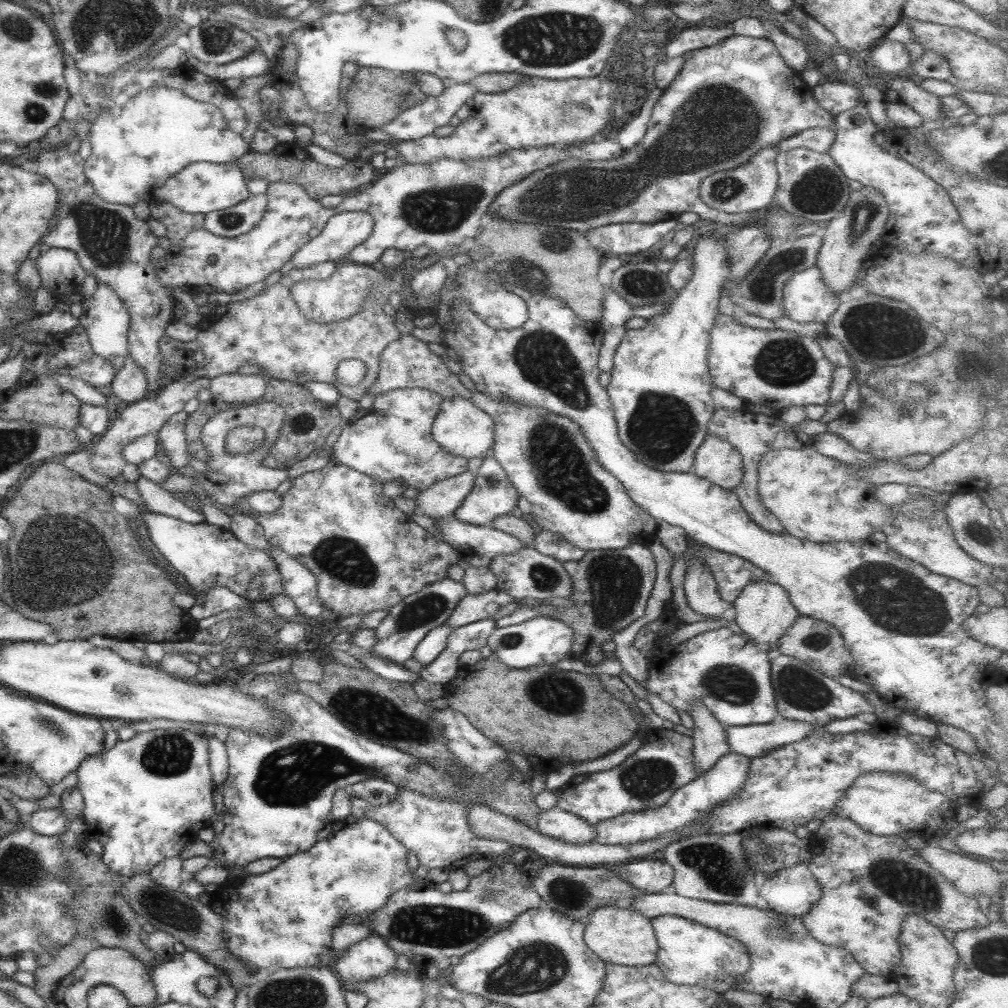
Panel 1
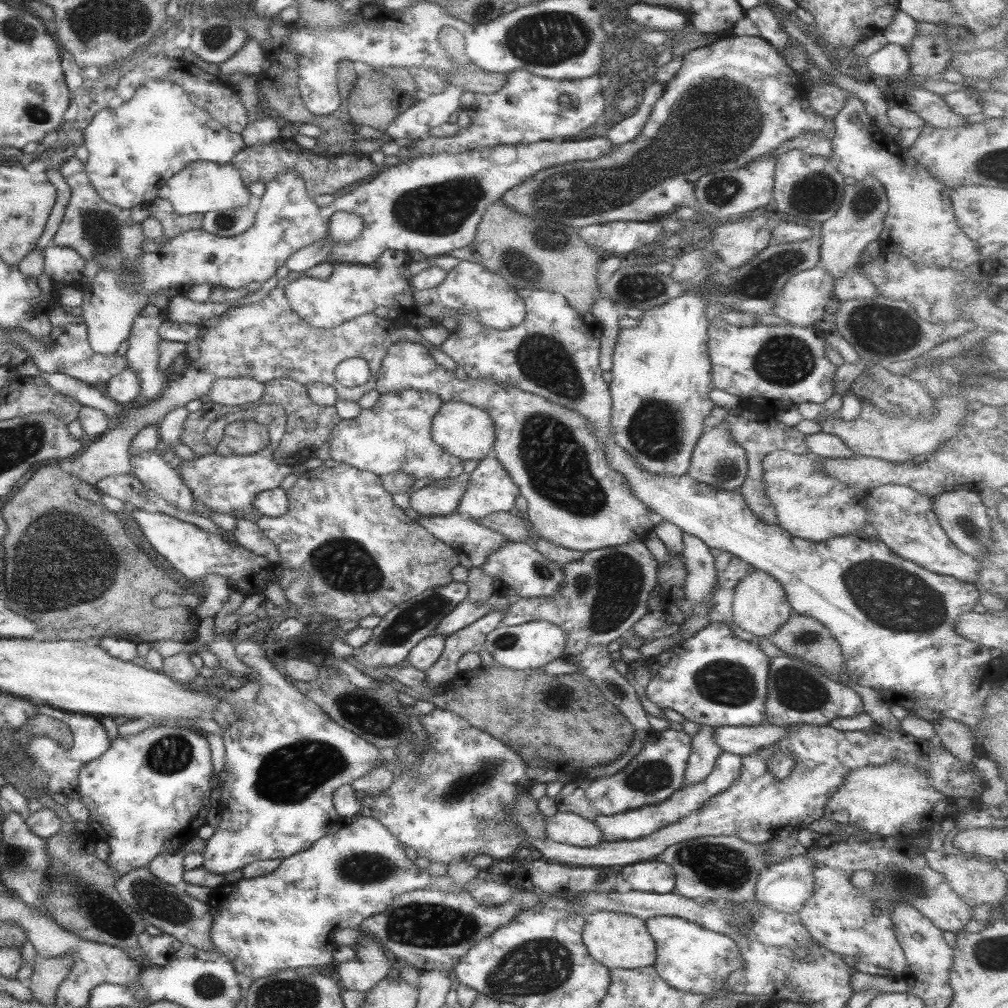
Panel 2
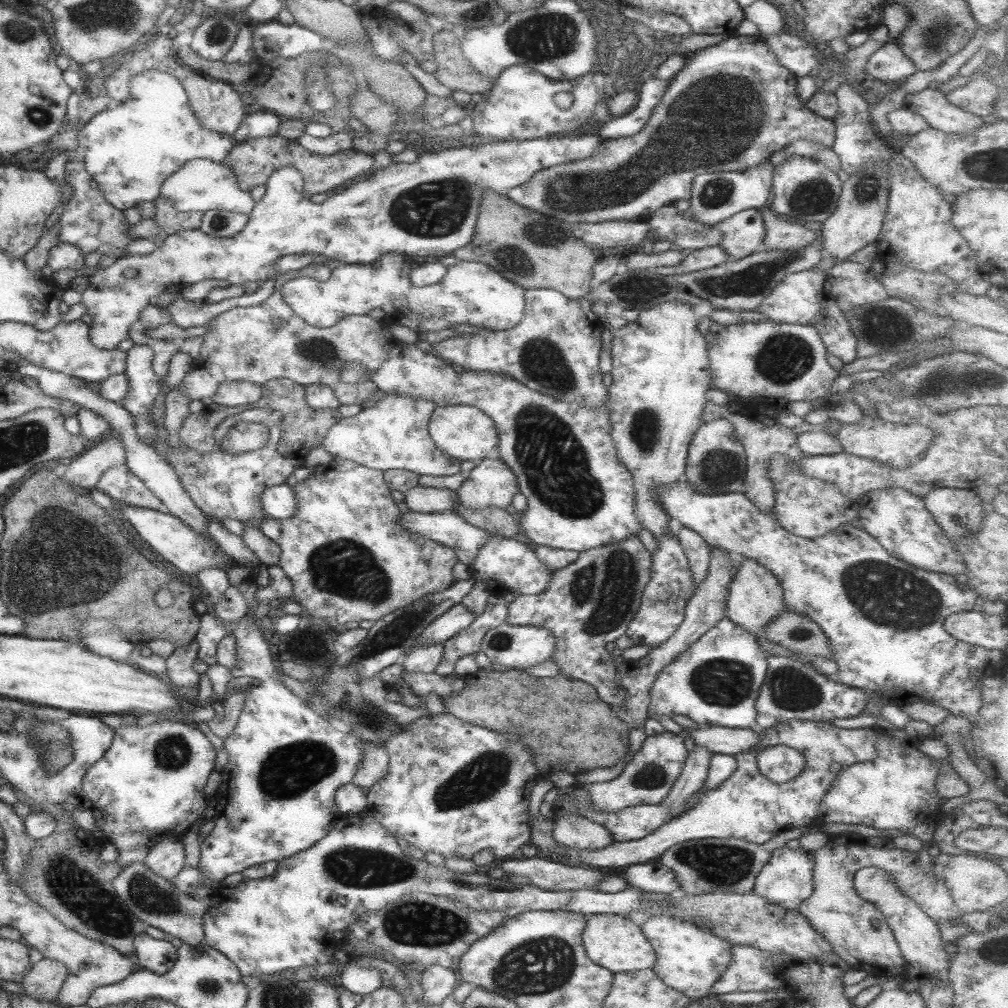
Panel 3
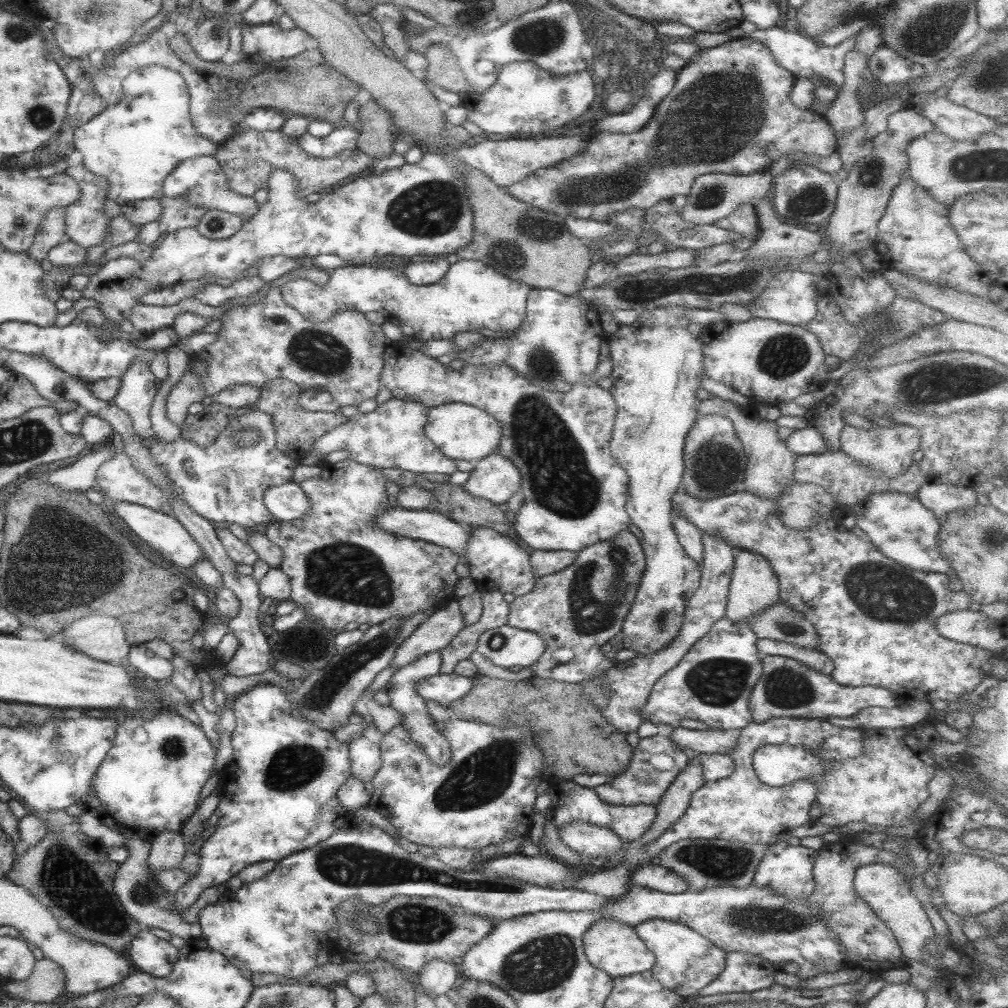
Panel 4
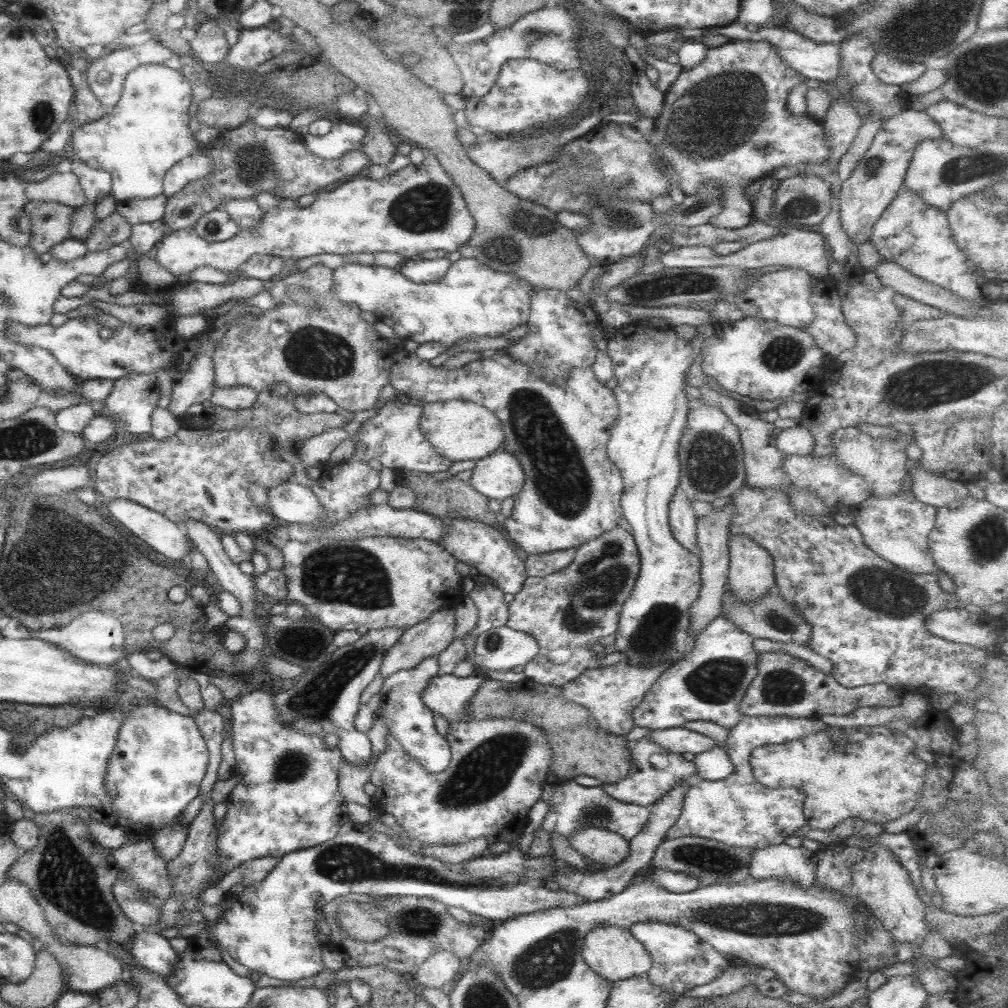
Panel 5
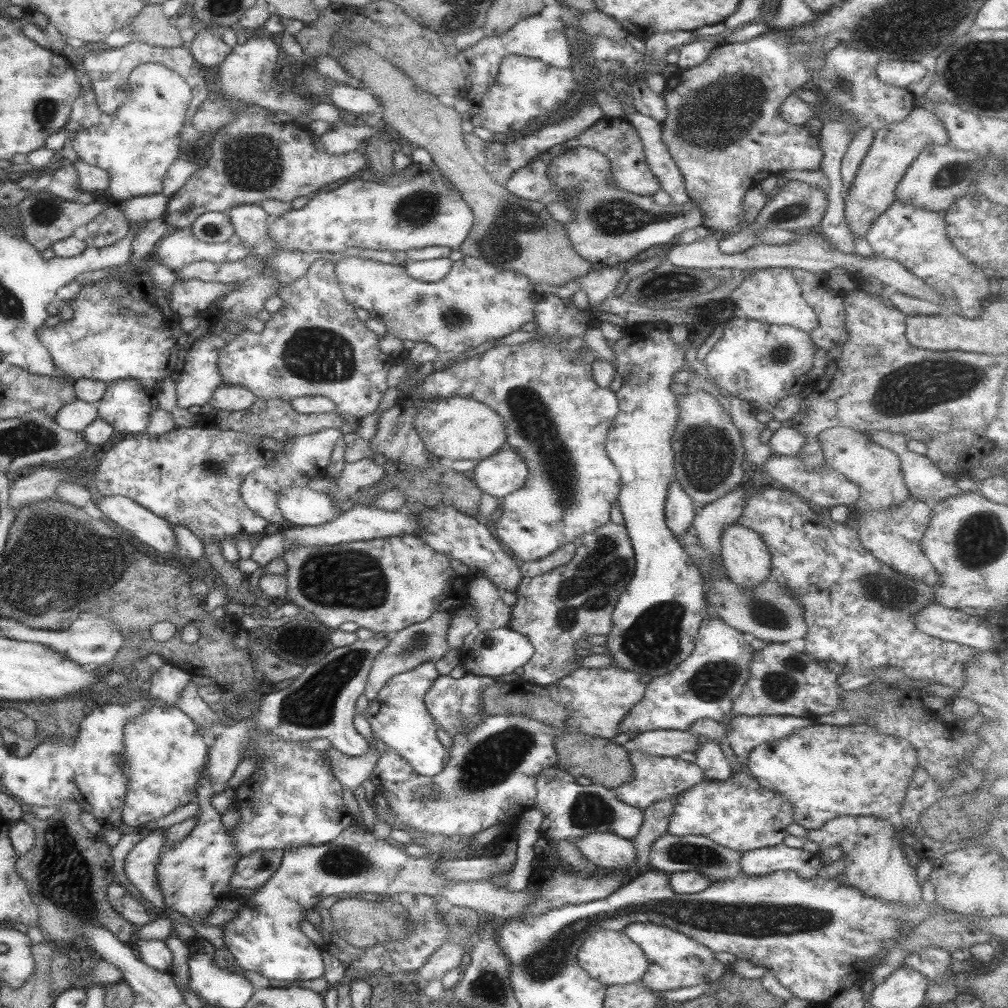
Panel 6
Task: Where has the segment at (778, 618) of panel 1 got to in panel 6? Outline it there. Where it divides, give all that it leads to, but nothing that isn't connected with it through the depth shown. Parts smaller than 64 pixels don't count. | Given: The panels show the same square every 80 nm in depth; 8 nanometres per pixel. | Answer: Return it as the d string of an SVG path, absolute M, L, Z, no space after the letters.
M737 522L728 524L719 535L720 566L725 575L736 585L753 587L769 576L770 554L761 537L753 529L745 528Z

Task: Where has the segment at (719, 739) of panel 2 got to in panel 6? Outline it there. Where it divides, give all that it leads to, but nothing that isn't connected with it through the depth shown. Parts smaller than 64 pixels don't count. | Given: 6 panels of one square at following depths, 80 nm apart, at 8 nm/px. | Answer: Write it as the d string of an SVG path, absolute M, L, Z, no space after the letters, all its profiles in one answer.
M648 730L636 733L629 741L629 750L637 750L647 756L677 757L684 752L694 753L701 746L698 738L689 730Z

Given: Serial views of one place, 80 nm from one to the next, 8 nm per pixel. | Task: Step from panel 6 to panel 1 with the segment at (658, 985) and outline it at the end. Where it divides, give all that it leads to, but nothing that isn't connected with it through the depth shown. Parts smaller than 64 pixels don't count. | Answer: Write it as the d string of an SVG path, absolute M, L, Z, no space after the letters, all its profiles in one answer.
M672 914L656 916L650 923L658 946L654 965L671 984L698 986L722 994L750 967L746 948L731 936Z

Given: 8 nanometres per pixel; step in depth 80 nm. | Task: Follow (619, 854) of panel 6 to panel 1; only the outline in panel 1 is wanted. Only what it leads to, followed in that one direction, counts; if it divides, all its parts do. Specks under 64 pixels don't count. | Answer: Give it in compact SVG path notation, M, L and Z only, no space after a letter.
M562 808L540 810L536 816L536 830L545 836L569 844L593 843L596 835L594 825L586 823Z

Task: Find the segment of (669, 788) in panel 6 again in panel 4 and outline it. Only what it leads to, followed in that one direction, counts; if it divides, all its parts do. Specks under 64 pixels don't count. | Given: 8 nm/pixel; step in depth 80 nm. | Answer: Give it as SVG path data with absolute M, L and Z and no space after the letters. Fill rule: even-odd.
M655 735L649 736L649 738L641 738L637 742L637 747L632 751L626 769L621 774L611 777L606 783L593 788L593 792L596 792L597 796L605 801L605 804L621 806L633 806L637 803L656 805L672 780L677 774L685 770L688 761L681 749L675 747L666 737ZM656 754L671 756L673 766L670 770L657 770L649 764L649 758Z

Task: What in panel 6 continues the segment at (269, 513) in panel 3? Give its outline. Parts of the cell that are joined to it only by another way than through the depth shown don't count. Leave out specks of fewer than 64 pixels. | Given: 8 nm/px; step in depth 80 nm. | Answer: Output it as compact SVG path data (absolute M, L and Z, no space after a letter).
M309 487L282 488L276 505L287 525L297 527L319 526L340 513L329 495Z

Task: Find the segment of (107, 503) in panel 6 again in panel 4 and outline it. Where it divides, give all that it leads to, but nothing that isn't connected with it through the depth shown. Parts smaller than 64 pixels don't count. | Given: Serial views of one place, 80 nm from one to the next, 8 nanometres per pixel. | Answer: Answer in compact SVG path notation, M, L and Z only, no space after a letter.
M120 502L115 504L113 514L123 520L123 524L143 542L147 542L147 546L151 546L153 550L157 550L161 556L165 556L169 562L173 562L179 568L185 568L190 572L190 568L199 560L204 558L200 546L191 538L191 535L181 526L181 523L173 516L167 516L165 513L154 511L138 504L129 504Z

